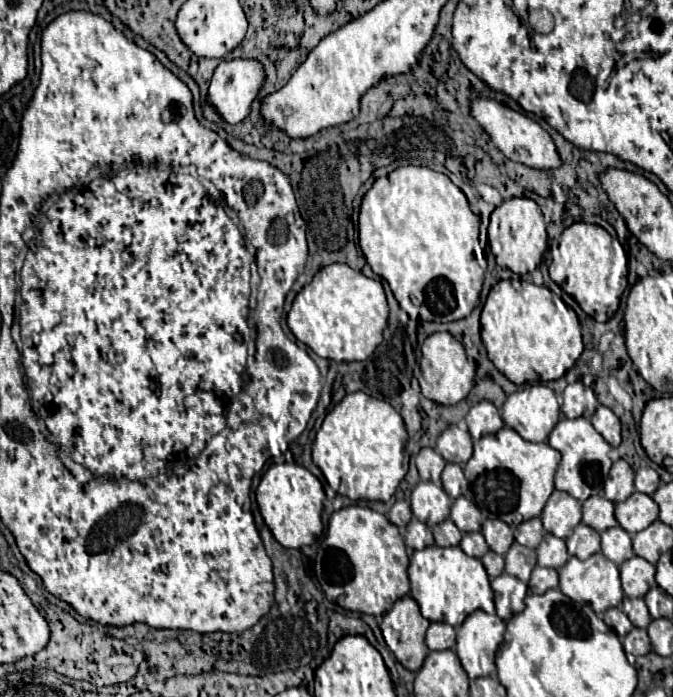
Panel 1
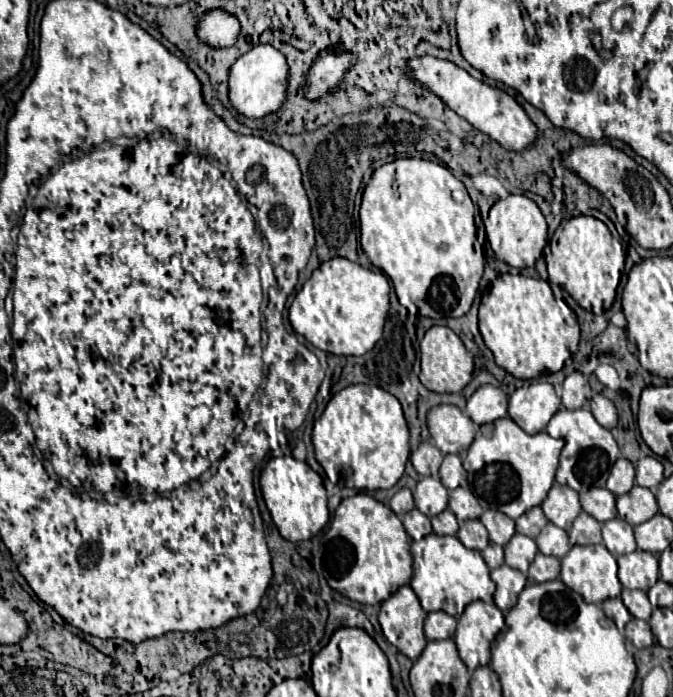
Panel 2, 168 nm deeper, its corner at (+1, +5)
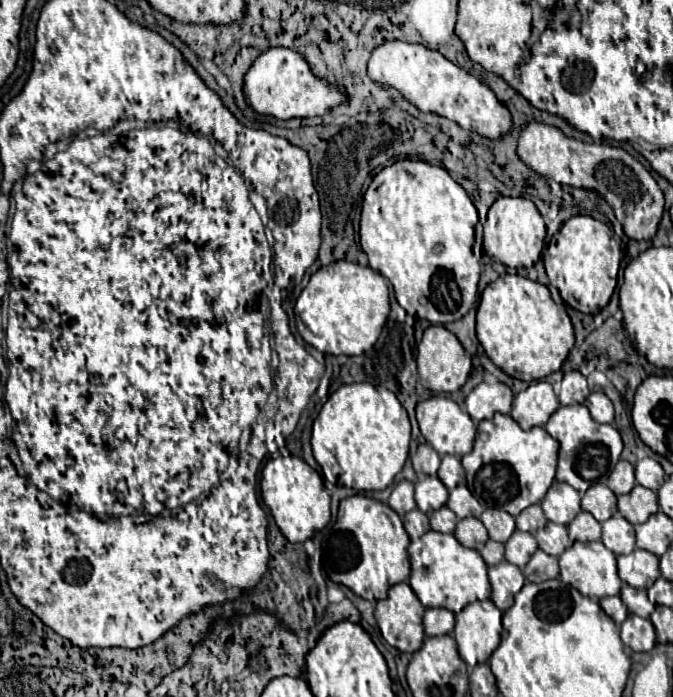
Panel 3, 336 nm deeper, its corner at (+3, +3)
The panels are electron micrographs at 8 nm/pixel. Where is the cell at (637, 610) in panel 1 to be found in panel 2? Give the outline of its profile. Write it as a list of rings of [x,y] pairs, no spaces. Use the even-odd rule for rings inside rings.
[[[622,589],[622,601],[626,609],[636,617],[636,619],[650,619],[652,607],[648,601],[648,595],[644,591],[632,591],[632,589]]]

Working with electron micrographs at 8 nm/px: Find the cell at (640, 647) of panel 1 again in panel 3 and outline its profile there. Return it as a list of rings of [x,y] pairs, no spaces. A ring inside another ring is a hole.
[[[628,615],[628,619],[620,625],[620,639],[632,651],[652,651],[656,645],[656,633],[650,619]]]

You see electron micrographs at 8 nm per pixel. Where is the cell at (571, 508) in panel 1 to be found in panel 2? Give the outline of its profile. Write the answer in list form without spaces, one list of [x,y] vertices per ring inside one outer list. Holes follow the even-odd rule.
[[[554,483],[552,489],[548,491],[548,497],[542,503],[542,511],[554,525],[568,531],[572,527],[572,521],[582,511],[580,501],[578,501],[578,493],[566,485]]]

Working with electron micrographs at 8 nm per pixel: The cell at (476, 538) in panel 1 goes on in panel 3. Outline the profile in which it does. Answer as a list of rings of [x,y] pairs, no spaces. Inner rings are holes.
[[[476,517],[460,519],[458,525],[456,525],[456,529],[454,529],[454,535],[456,535],[456,539],[458,539],[464,547],[470,547],[470,549],[476,549],[476,551],[482,551],[484,543],[490,539],[486,527],[484,527],[482,521],[476,519]]]

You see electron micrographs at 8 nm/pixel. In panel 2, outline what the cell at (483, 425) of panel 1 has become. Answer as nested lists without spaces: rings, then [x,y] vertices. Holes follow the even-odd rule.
[[[482,385],[470,399],[466,405],[466,413],[468,417],[476,423],[476,425],[484,425],[484,423],[492,423],[496,419],[506,417],[506,399],[502,397],[500,389],[494,385]]]

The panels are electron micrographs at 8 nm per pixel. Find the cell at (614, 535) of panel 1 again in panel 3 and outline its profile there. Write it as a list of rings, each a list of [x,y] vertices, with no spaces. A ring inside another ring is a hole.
[[[620,513],[612,515],[608,521],[602,523],[602,543],[614,553],[624,555],[636,549],[636,535],[634,525],[628,523]]]

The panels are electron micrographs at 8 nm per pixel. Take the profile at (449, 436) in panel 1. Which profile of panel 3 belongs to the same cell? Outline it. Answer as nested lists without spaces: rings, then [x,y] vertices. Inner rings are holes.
[[[430,397],[426,401],[420,401],[416,405],[416,421],[420,425],[420,431],[424,435],[424,439],[440,453],[440,455],[454,455],[454,457],[462,457],[466,453],[470,453],[473,449],[474,440],[477,433],[477,426],[470,419],[470,415],[466,411],[462,411],[458,407],[458,403],[454,403],[448,397]]]

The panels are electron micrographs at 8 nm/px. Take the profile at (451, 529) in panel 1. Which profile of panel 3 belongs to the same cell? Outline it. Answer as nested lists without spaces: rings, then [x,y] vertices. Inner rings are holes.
[[[446,505],[440,507],[438,511],[434,511],[430,515],[430,525],[434,531],[440,531],[440,533],[452,533],[456,529],[456,523],[458,523],[458,517],[454,515],[454,511],[450,511]]]

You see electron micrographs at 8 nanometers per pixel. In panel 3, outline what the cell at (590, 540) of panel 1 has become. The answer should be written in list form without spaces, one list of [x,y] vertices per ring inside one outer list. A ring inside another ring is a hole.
[[[580,511],[570,523],[568,533],[570,541],[598,541],[600,539],[600,523],[586,511]]]

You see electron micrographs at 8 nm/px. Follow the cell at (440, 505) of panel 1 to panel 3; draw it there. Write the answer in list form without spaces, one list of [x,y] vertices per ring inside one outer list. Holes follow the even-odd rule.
[[[424,477],[416,483],[416,505],[424,513],[432,513],[446,505],[448,489],[438,477]]]

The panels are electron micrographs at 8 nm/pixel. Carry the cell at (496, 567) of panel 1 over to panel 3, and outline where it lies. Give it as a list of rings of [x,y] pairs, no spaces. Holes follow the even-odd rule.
[[[490,539],[490,541],[484,545],[484,549],[480,551],[480,555],[482,555],[482,559],[486,561],[486,565],[498,565],[498,563],[504,559],[504,545]]]

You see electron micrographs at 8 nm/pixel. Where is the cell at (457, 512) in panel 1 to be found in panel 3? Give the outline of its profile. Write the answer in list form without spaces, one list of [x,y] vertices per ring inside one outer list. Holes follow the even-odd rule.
[[[458,485],[454,491],[450,491],[446,505],[458,515],[458,519],[480,517],[482,511],[484,511],[484,507],[476,501],[476,497],[468,491],[466,485]]]

